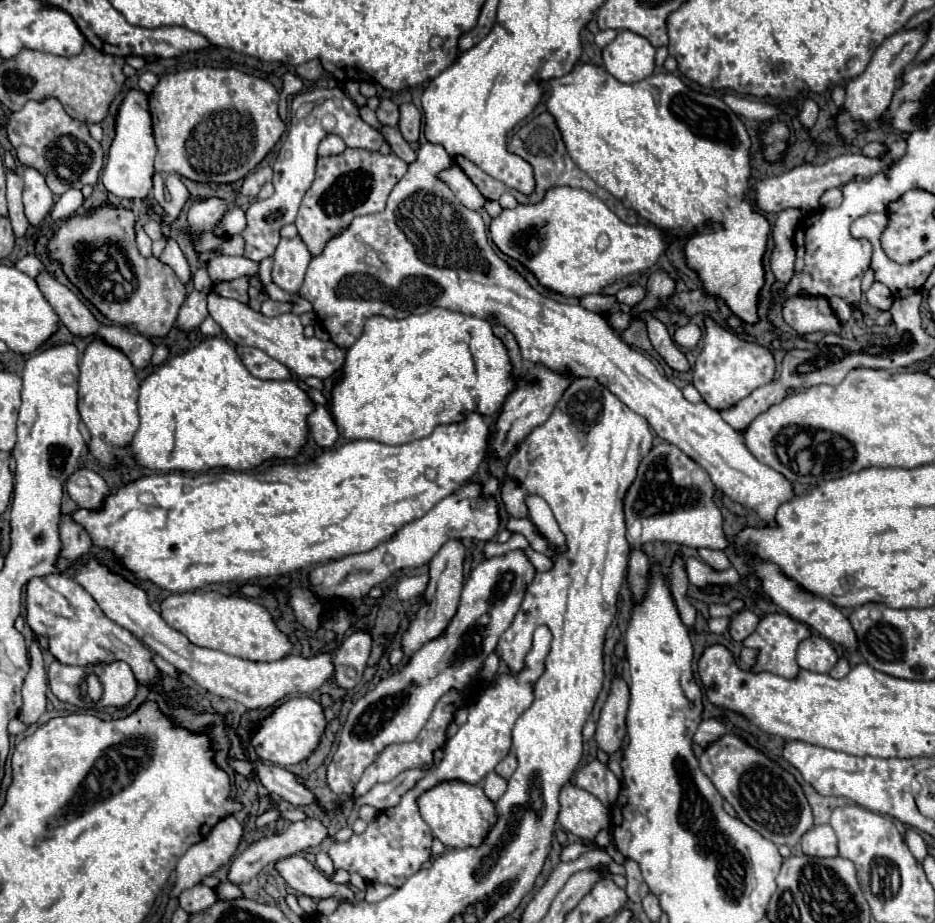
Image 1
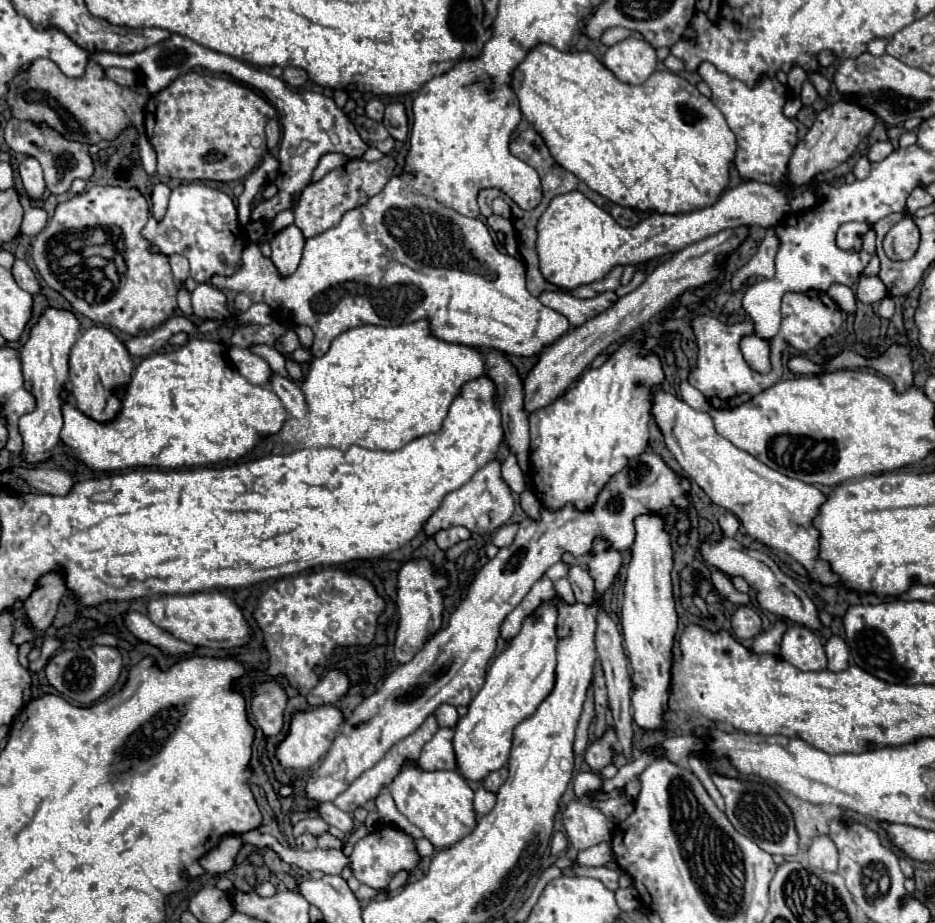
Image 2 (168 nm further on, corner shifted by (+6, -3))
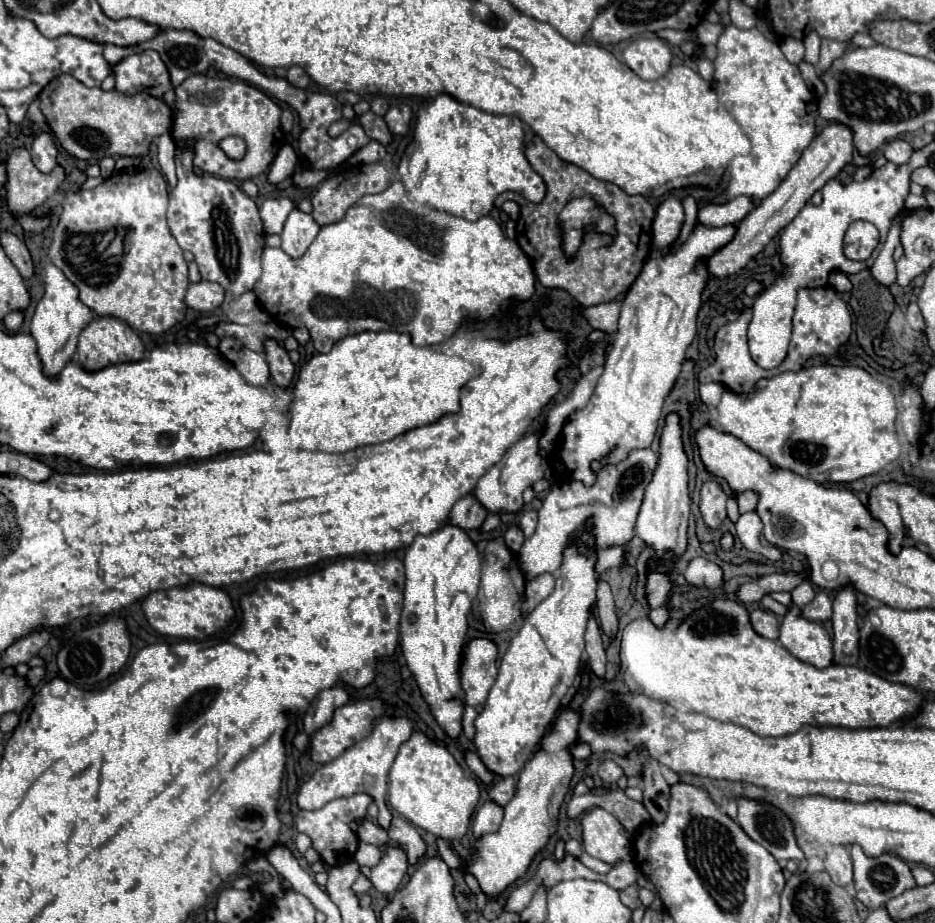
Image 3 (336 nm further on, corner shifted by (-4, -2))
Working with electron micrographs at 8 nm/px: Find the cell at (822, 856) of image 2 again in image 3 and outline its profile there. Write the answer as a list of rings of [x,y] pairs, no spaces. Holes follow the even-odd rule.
[[[844,845],[834,847],[830,851],[830,855],[824,859],[824,865],[836,885],[846,887],[852,883],[852,859],[850,859],[848,847],[844,847]]]

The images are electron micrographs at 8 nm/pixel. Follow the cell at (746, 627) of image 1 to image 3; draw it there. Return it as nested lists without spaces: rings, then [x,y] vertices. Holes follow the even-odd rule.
[[[756,609],[750,613],[750,619],[752,619],[756,633],[760,633],[762,637],[772,639],[772,641],[778,639],[778,621],[776,621],[774,613],[764,611],[764,609]]]

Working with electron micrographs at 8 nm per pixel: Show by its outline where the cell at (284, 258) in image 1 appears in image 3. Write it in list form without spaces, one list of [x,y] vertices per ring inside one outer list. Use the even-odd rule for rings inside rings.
[[[294,209],[286,223],[284,223],[284,231],[282,231],[282,251],[286,251],[292,257],[300,257],[304,255],[304,251],[308,249],[308,245],[312,243],[312,239],[316,239],[320,231],[320,225],[312,219],[310,213],[304,213],[300,209]]]

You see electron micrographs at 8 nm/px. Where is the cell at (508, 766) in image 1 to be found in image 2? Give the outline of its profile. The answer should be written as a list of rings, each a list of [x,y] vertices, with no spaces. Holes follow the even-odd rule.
[[[500,768],[500,770],[494,770],[494,772],[490,772],[486,778],[484,778],[484,788],[488,788],[490,792],[496,792],[502,784],[504,784],[504,780],[506,780],[506,776],[508,776],[508,770],[506,768]]]

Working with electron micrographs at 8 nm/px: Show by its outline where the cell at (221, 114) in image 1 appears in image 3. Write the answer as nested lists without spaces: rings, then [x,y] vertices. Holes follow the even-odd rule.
[[[192,75],[176,87],[172,137],[176,145],[182,145],[186,139],[196,139],[194,167],[216,177],[238,181],[266,173],[276,153],[284,145],[284,131],[280,127],[280,107],[264,91],[244,81],[212,79],[206,75]],[[228,135],[238,135],[246,141],[248,151],[242,161],[228,159],[218,147],[218,143]]]

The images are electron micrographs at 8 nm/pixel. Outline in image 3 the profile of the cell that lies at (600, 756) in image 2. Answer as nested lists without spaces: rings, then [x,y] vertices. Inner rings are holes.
[[[604,761],[604,763],[598,767],[598,777],[602,779],[604,785],[612,785],[612,783],[616,783],[622,775],[624,775],[622,769],[620,769],[614,761]]]

